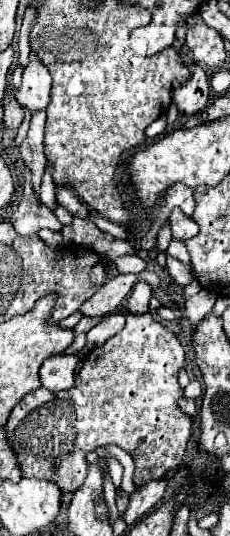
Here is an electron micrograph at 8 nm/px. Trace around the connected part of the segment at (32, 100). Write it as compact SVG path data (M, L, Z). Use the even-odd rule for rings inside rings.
M30 53L30 65L24 69L22 87L16 93L18 103L26 107L30 113L44 111L50 103L50 89L52 89L50 73L44 69L38 57Z

